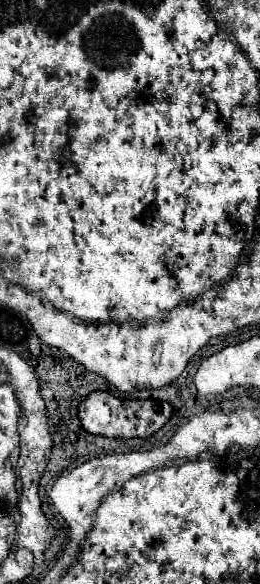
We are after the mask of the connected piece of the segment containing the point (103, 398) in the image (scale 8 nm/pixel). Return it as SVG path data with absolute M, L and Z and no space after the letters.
M93 392L79 408L79 418L85 430L107 438L149 438L171 418L173 406L159 400L129 400L123 402L109 392Z

